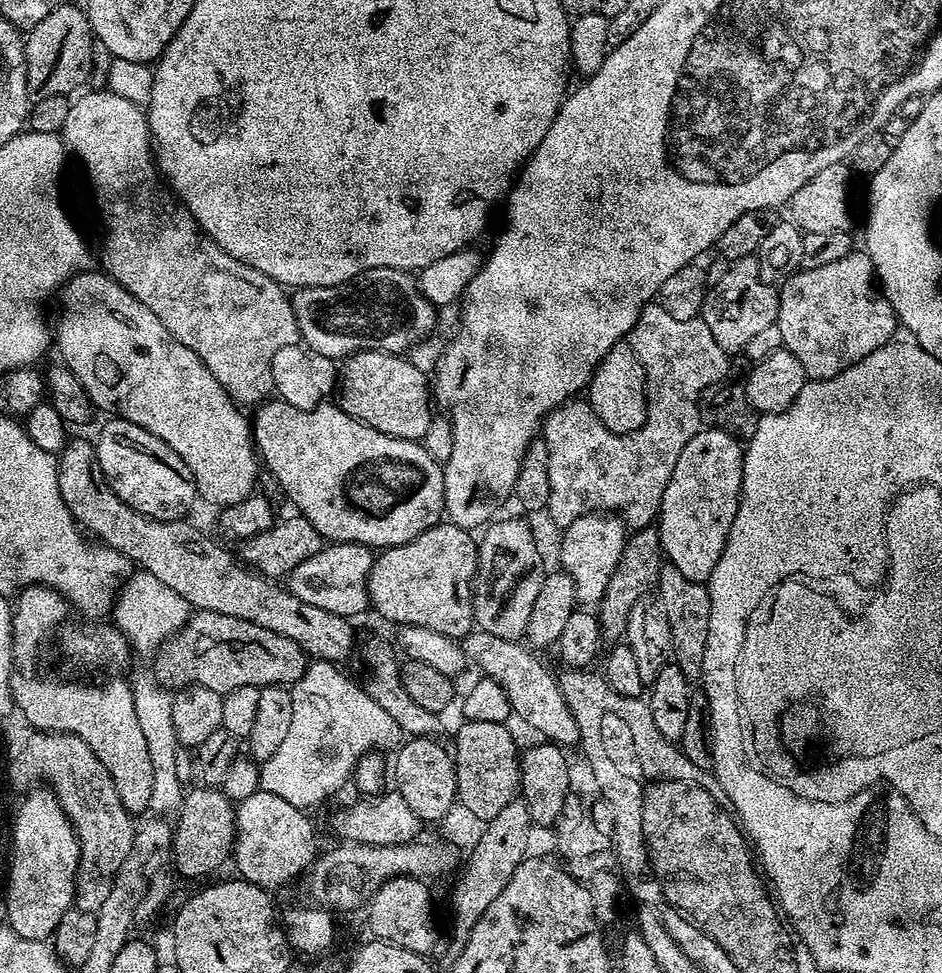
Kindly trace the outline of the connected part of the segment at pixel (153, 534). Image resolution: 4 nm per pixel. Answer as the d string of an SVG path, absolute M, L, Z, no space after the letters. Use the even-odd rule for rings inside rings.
M91 439L72 440L65 443L64 449L58 454L58 490L62 494L62 502L70 510L70 514L83 528L89 528L101 540L103 545L126 554L133 565L154 574L155 578L164 582L170 590L174 590L193 609L203 612L226 614L230 618L242 618L246 622L254 622L266 630L274 630L274 634L282 634L294 642L312 660L331 660L341 662L357 647L356 632L352 629L353 621L346 616L330 614L330 610L322 610L322 606L310 606L310 602L302 602L283 583L269 578L256 571L255 568L241 562L235 555L232 556L220 544L215 544L204 532L199 532L187 519L155 520L142 515L138 510L126 506L118 494L104 479L100 463L96 461L96 450Z

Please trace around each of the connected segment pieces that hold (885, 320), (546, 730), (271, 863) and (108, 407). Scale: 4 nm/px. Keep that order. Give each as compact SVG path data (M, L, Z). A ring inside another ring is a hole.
M853 250L834 262L826 262L826 266L817 268L801 267L799 272L785 280L780 293L780 309L776 315L775 327L780 328L783 347L788 349L798 362L802 362L802 370L808 380L825 380L855 360L878 350L897 335L898 321L896 311L886 298L876 300L878 284L874 279L872 260L867 251Z
M479 630L463 637L462 645L467 659L480 668L487 679L498 682L502 690L506 690L513 713L517 717L520 715L534 731L541 732L545 741L561 746L579 745L578 722L574 722L570 706L560 689L560 681L554 672L552 676L551 670L536 657L539 655L531 647Z
M255 792L250 798L239 801L236 809L236 842L234 845L234 864L243 879L249 880L251 884L259 884L265 890L273 890L282 884L288 884L292 879L303 877L312 867L312 863L318 856L316 850L316 832L312 824L307 820L301 809L290 806L286 798L278 798L278 794L269 792Z
M89 270L87 272L77 272L67 284L63 285L64 292L64 309L60 312L60 325L56 328L56 336L60 339L60 356L59 359L68 365L68 369L78 378L78 382L82 382L82 386L86 390L86 394L91 398L93 405L97 409L100 408L104 414L115 414L119 419L129 420L138 426L142 426L142 430L146 430L150 434L154 434L162 442L166 442L166 446L170 446L170 450L174 450L174 454L178 454L178 458L182 458L182 462L186 462L186 466L190 470L192 479L196 482L196 491L201 497L204 496L210 503L215 506L227 506L238 502L242 498L253 495L256 484L256 464L258 468L258 453L254 447L254 432L250 427L250 420L243 416L241 409L235 400L228 395L226 389L221 386L214 374L209 368L203 364L198 358L198 354L194 354L194 350L190 350L186 346L182 346L182 342L178 342L174 337L164 329L162 322L158 322L158 318L152 311L142 302L138 302L138 298L134 298L126 291L123 286L116 283L111 276L100 270Z

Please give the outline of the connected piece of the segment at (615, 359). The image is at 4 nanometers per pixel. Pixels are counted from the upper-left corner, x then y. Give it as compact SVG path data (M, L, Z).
M627 343L615 344L612 350L600 359L599 364L592 371L592 379L588 381L586 399L592 412L614 434L630 434L644 425L644 419L648 413L648 395L644 392L644 371Z

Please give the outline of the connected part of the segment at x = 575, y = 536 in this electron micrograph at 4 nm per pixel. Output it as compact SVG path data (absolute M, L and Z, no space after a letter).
M593 514L570 522L563 529L559 567L568 573L576 587L576 599L581 605L596 606L606 591L606 584L622 557L626 541L626 525L616 514Z

